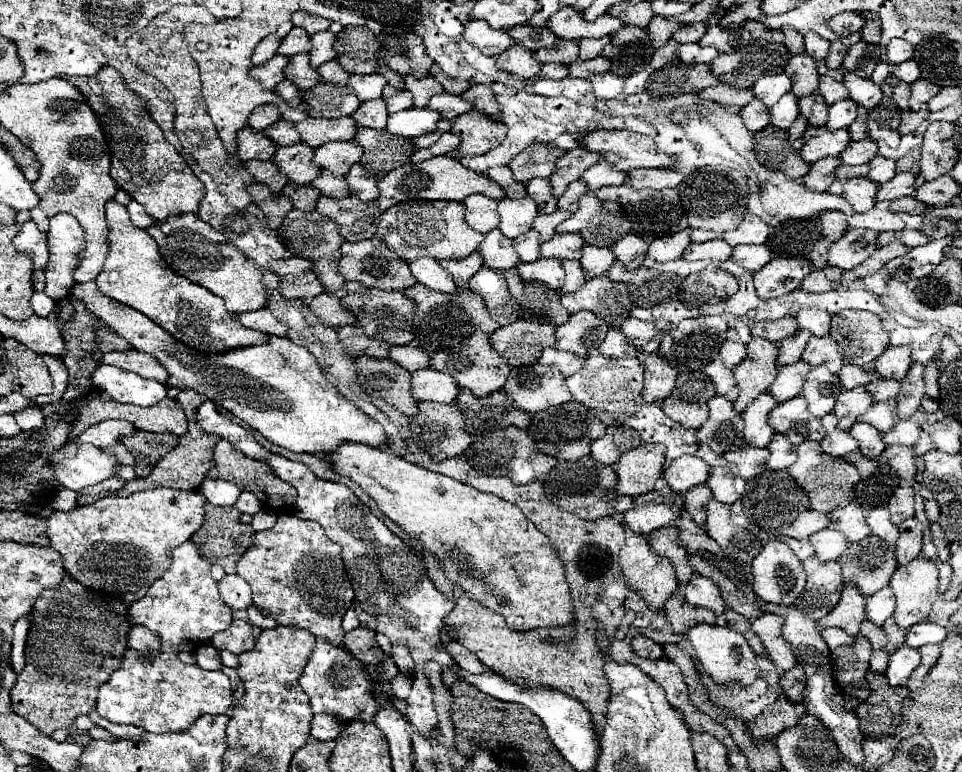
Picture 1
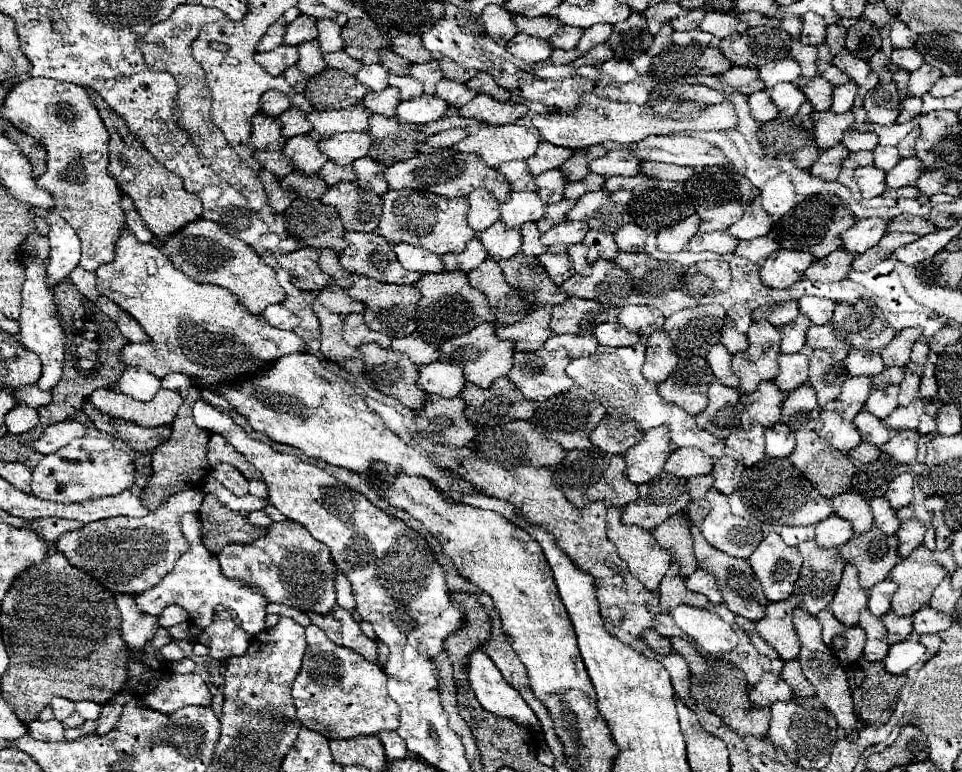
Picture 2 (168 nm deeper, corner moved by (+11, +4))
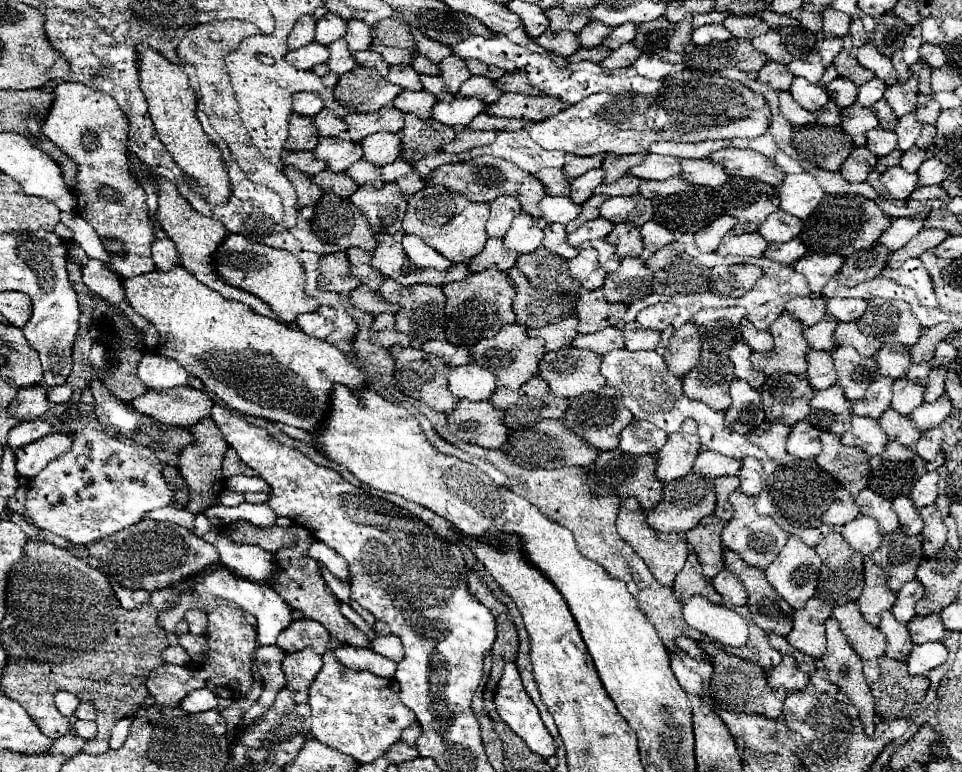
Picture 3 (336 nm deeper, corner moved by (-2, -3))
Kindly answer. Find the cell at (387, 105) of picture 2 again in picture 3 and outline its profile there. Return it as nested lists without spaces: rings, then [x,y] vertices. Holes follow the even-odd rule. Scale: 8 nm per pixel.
[[[420,90],[420,92],[402,92],[394,98],[392,104],[406,114],[412,112],[420,118],[432,118],[432,108],[434,108],[436,102],[438,100],[430,92]]]

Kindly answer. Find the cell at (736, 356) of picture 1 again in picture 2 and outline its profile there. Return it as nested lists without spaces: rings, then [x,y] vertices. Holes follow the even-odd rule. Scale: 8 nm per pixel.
[[[727,329],[721,335],[721,343],[729,353],[739,353],[747,349],[747,337],[743,333],[737,333],[737,329]]]

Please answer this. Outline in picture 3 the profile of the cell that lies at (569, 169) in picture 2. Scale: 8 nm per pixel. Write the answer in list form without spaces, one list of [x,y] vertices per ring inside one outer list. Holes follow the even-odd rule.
[[[608,154],[604,164],[602,164],[602,170],[606,172],[606,178],[604,182],[610,184],[610,182],[616,182],[618,178],[622,178],[624,174],[630,172],[632,166],[636,164],[642,164],[644,162],[644,156],[616,156],[616,154]]]

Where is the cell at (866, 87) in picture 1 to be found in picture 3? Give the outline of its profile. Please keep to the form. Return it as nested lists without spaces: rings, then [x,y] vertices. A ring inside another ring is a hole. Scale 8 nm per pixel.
[[[868,42],[868,44],[860,46],[860,48],[856,48],[856,58],[858,58],[858,62],[864,68],[872,70],[878,78],[886,80],[888,86],[894,82],[894,68],[892,68],[890,58],[884,56],[884,54],[880,54],[880,52],[876,52],[876,46],[874,44]]]

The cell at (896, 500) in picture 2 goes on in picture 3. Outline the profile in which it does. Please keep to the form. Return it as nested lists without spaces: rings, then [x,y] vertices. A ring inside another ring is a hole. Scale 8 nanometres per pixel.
[[[926,472],[910,492],[910,498],[918,508],[934,504],[938,496],[938,472]]]

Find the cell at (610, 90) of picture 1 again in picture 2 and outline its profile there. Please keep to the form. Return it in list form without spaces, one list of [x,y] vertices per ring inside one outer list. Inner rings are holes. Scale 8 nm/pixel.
[[[619,59],[605,61],[603,65],[597,67],[597,71],[601,75],[611,77],[615,83],[629,83],[629,81],[633,81],[637,77],[637,71],[627,61],[619,61]]]

